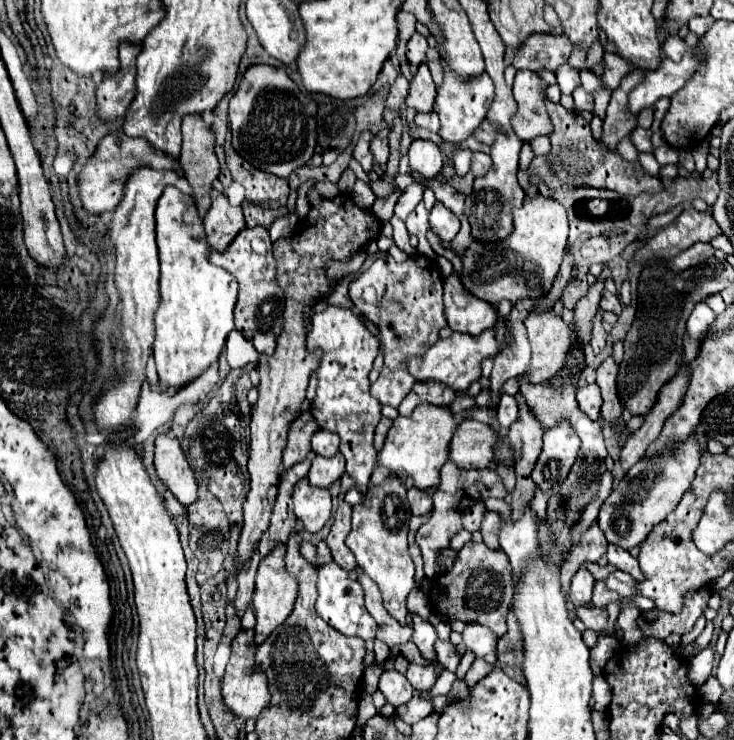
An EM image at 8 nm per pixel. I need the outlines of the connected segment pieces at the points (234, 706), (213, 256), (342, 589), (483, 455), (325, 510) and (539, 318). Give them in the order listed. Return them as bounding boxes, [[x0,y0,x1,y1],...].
[[223,630,269,720],[209,228,283,354],[315,562,377,640],[449,420,493,470],[293,478,331,532],[525,312,569,384]]

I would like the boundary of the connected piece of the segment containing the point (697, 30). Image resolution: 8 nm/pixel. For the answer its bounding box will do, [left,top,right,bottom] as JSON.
[689,16,715,36]

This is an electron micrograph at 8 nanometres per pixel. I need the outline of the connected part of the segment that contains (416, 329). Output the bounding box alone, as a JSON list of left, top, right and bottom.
[349,254,447,408]

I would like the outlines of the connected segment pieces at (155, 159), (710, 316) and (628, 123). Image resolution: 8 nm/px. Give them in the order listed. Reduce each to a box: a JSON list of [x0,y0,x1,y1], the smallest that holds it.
[[77,130,181,216],[687,304,715,342],[601,72,645,148]]

